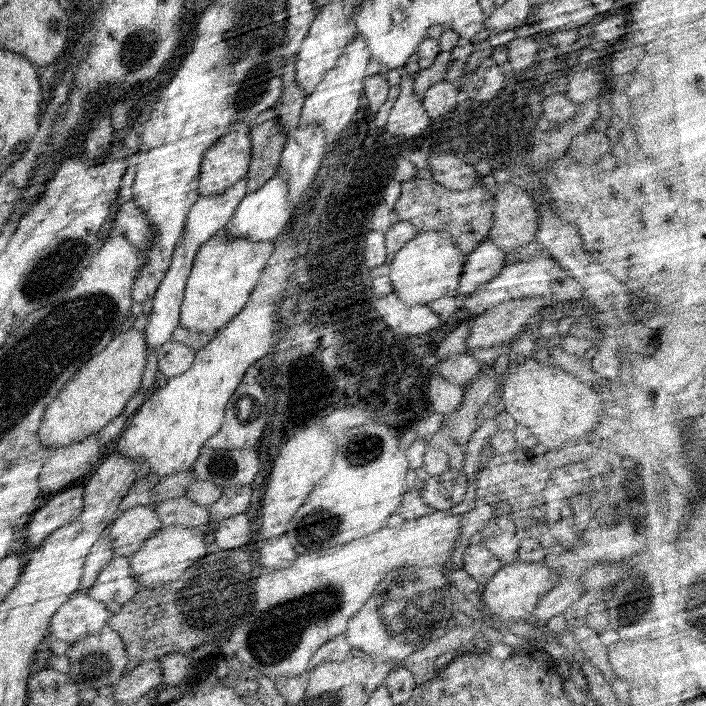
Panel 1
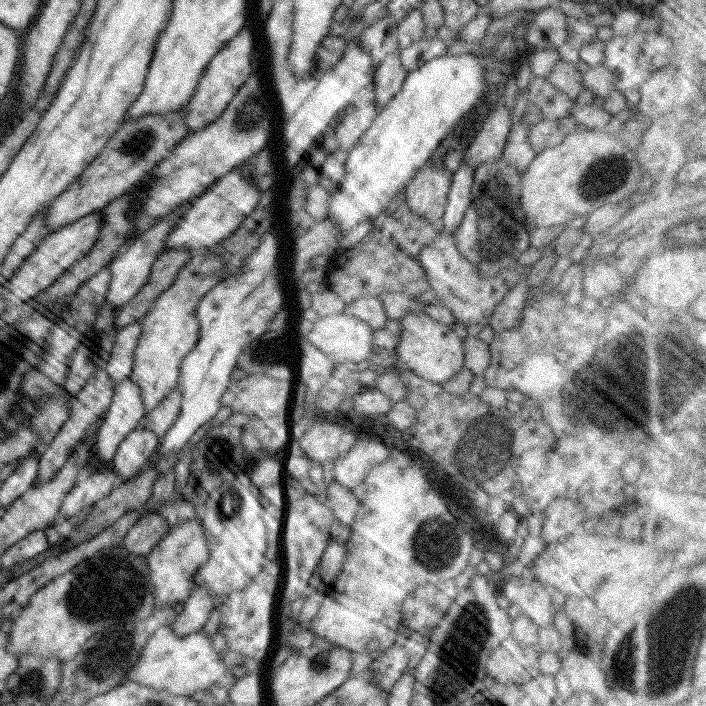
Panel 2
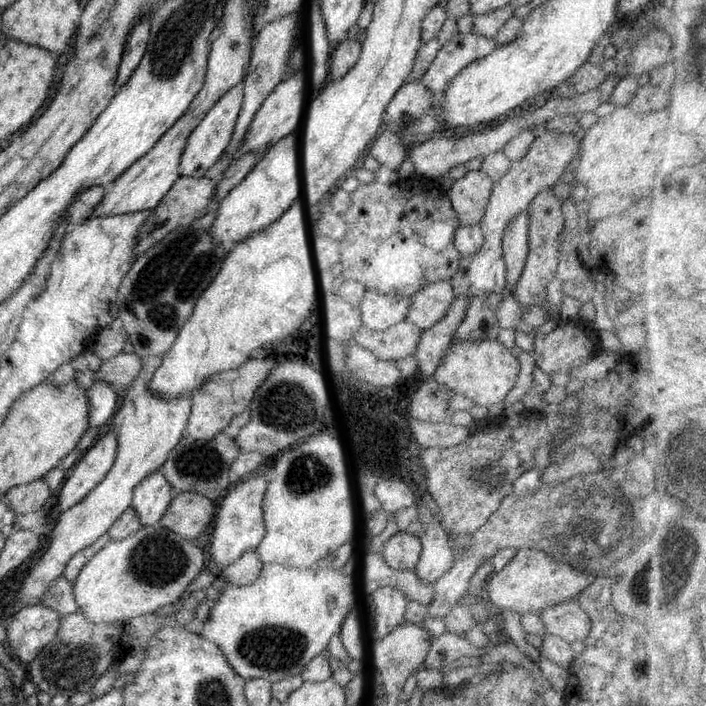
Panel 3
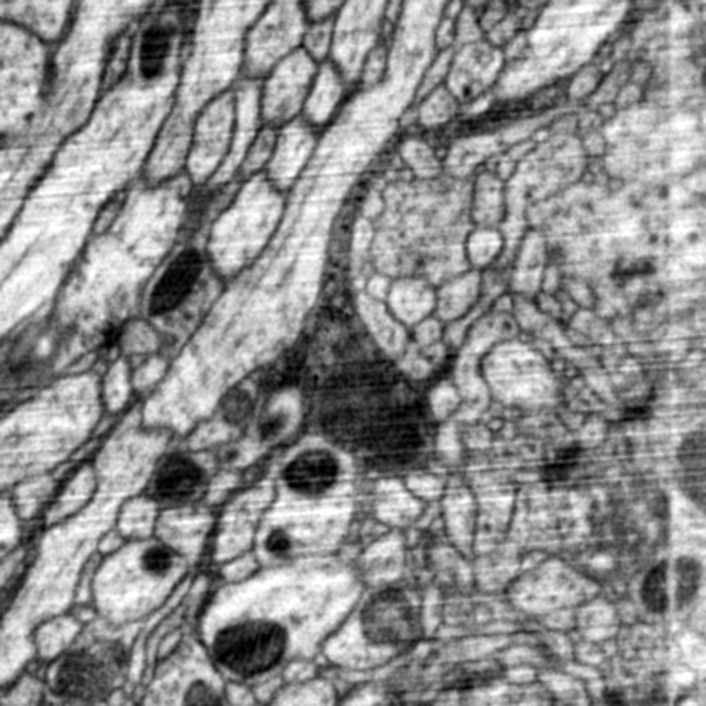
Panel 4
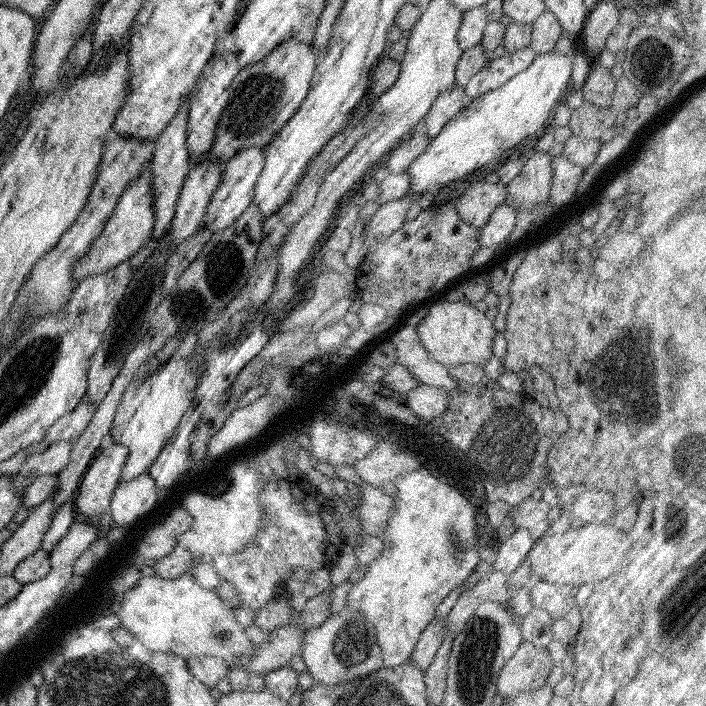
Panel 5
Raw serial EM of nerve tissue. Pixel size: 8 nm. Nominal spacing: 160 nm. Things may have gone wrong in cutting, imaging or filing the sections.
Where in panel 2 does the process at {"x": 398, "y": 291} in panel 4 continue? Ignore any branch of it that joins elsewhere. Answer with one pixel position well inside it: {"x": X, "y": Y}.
{"x": 343, "y": 338}

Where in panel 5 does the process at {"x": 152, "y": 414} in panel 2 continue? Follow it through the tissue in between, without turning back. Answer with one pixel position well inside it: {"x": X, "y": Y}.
{"x": 171, "y": 466}

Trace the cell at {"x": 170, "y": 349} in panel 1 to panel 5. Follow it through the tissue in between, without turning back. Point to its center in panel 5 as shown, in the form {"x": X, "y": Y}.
{"x": 51, "y": 463}

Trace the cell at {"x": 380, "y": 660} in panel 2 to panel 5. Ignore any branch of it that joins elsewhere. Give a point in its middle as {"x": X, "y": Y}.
{"x": 430, "y": 642}

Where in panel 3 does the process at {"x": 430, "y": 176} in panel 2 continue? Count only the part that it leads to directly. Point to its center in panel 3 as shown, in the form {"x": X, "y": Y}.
{"x": 471, "y": 196}

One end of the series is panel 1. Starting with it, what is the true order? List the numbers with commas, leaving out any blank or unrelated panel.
1, 4, 3, 5, 2

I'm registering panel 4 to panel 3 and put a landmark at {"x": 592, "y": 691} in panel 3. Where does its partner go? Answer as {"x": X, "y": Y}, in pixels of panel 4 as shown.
{"x": 614, "y": 686}

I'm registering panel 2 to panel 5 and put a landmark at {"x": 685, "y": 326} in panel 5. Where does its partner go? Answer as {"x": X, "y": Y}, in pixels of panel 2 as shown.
{"x": 678, "y": 341}

